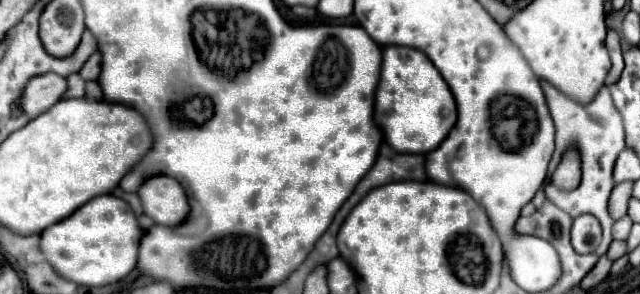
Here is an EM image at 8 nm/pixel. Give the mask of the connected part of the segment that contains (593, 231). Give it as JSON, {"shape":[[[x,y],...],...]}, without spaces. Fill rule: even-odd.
{"shape":[[[580,215],[572,223],[572,247],[576,253],[592,253],[596,251],[602,237],[602,229],[598,219],[592,215]]]}

